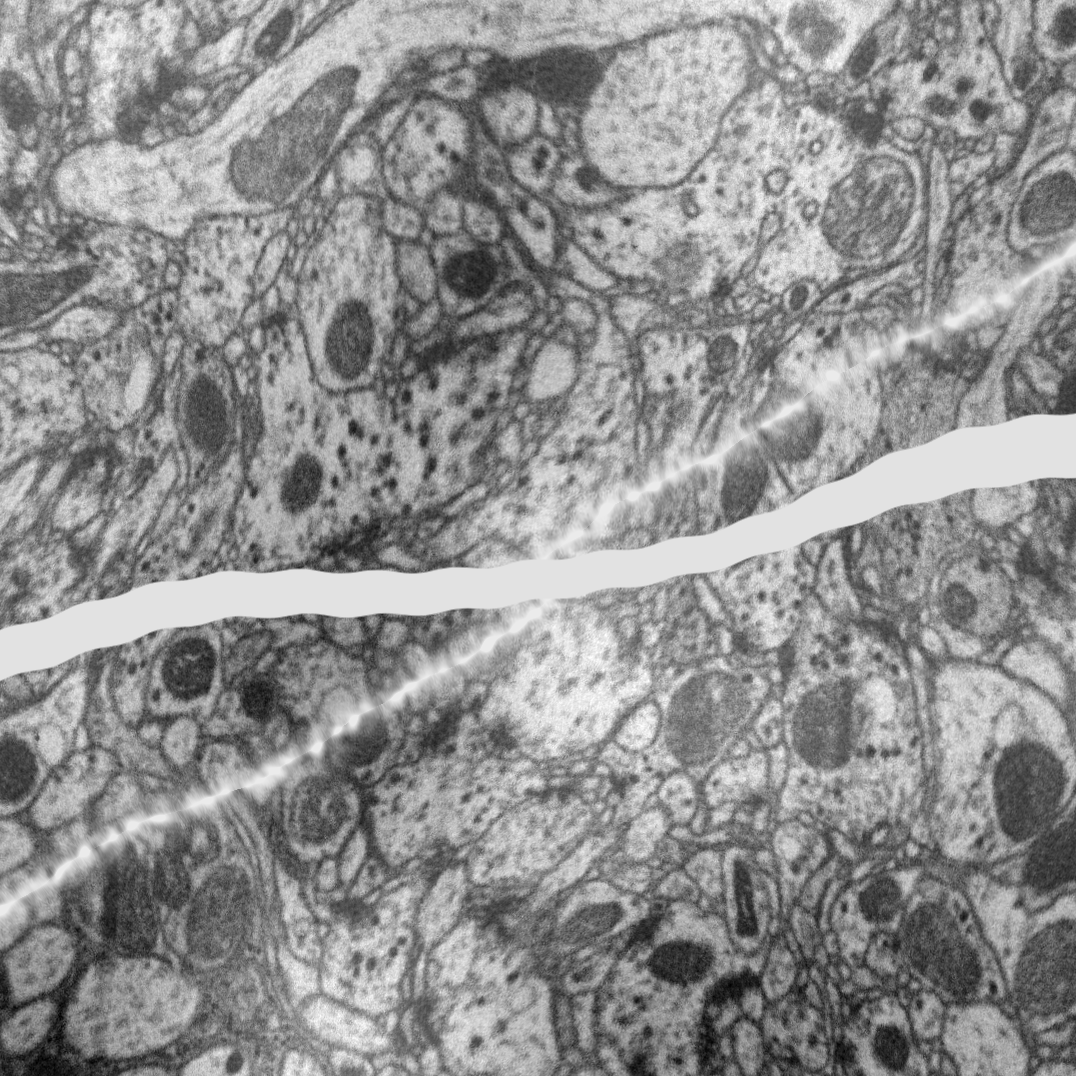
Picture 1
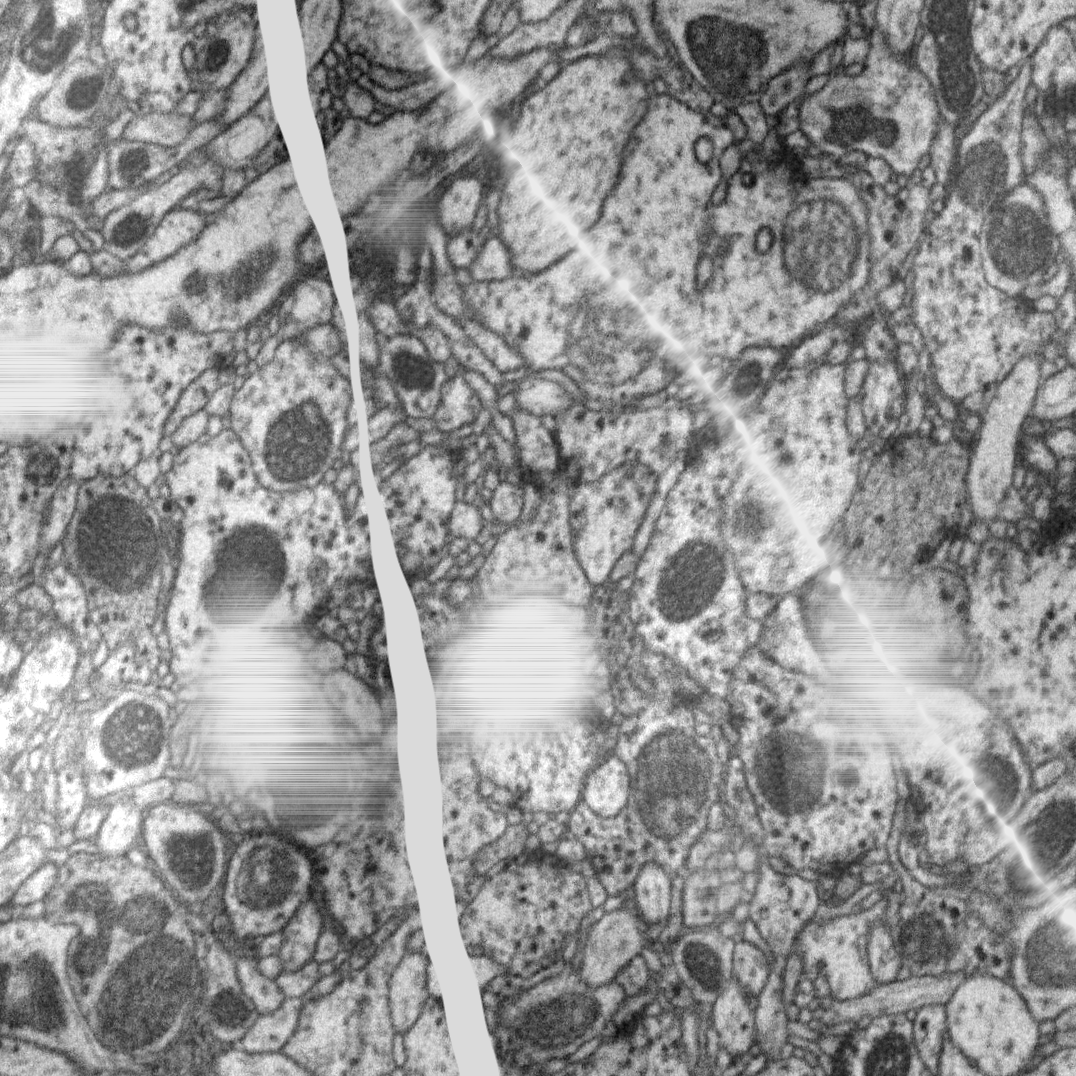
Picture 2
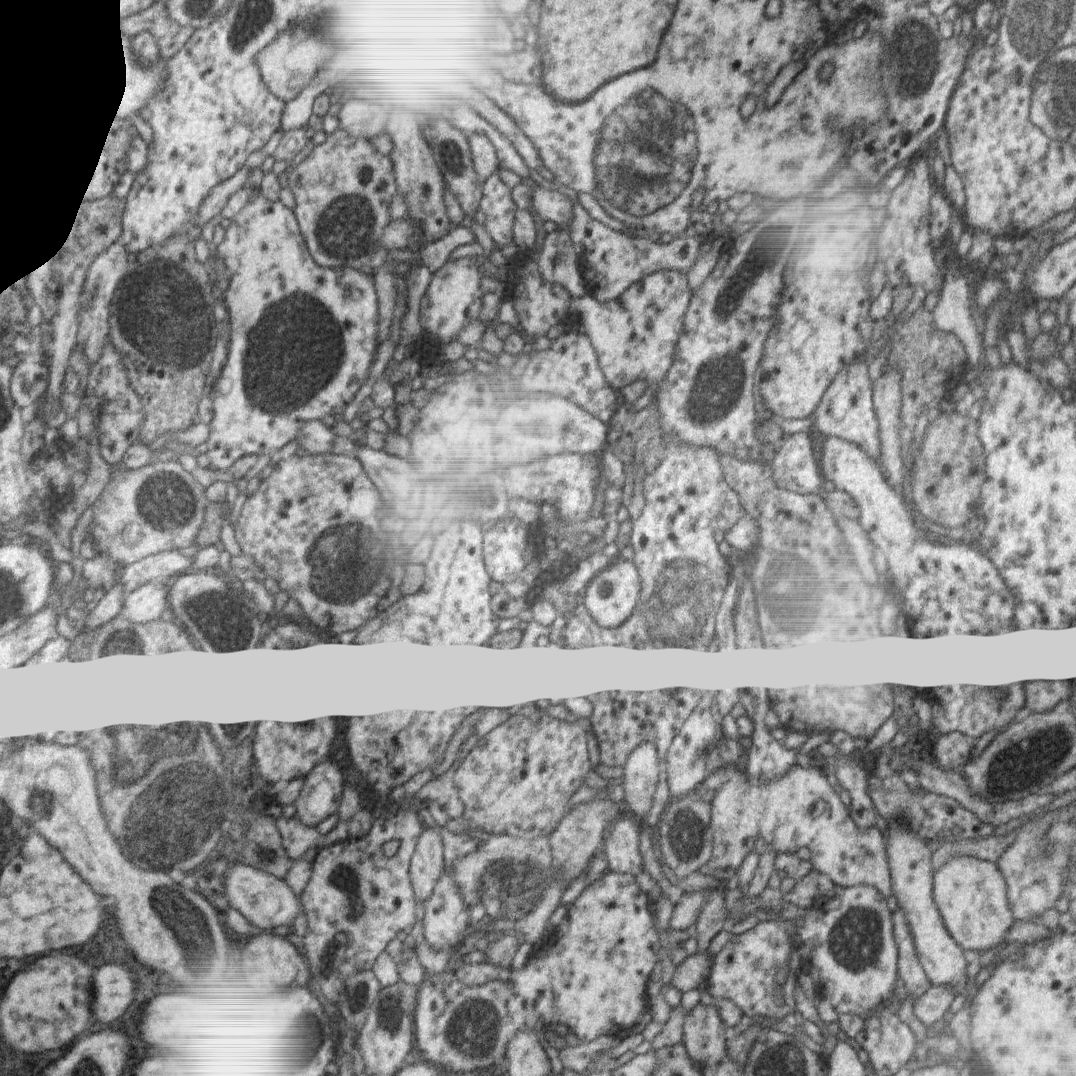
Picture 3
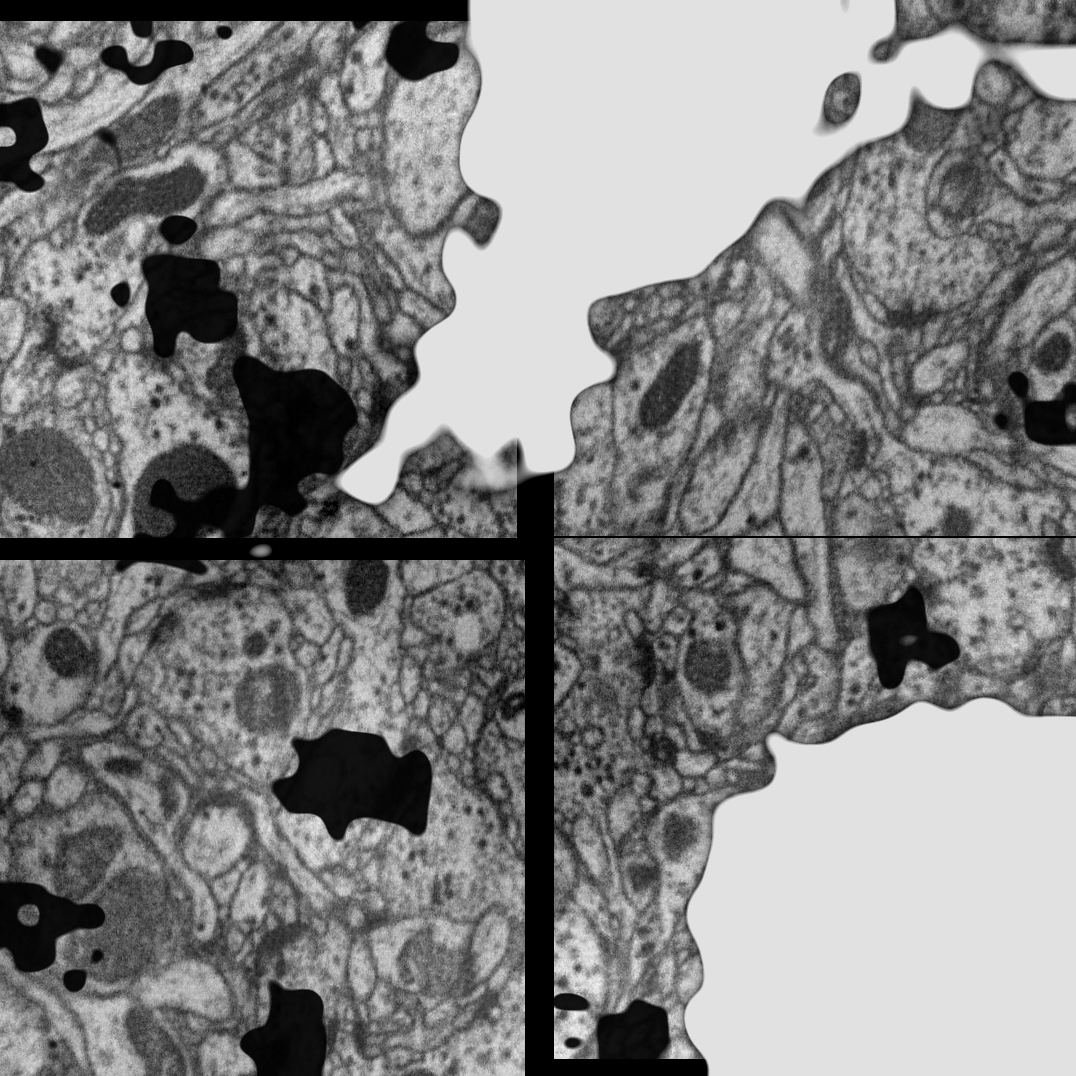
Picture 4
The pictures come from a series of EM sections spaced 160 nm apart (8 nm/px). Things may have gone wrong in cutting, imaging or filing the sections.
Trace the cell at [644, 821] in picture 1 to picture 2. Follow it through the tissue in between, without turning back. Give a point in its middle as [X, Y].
[616, 940]

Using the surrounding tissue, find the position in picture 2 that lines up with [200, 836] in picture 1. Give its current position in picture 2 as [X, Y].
[142, 912]

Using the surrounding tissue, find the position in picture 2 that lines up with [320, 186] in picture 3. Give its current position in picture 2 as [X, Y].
[254, 408]

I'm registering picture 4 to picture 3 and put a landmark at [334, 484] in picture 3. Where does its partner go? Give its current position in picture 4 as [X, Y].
[255, 619]

